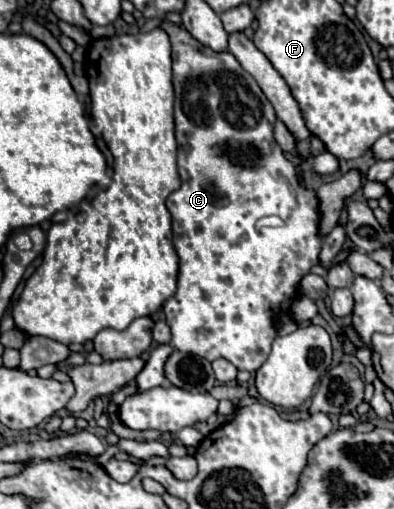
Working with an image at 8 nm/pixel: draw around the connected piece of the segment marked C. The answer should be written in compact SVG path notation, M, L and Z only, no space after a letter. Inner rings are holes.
M163 23L161 29L165 29L171 37L171 45L173 45L173 87L175 87L175 139L177 139L177 169L181 175L181 187L177 191L173 191L167 197L167 209L171 211L173 217L173 245L179 253L179 279L177 279L177 291L173 297L169 297L163 305L165 317L167 317L167 325L171 327L171 341L169 345L177 351L183 353L191 353L191 355L199 355L207 361L215 361L219 357L231 361L237 369L243 371L255 371L259 369L259 365L263 365L263 361L267 359L267 353L271 353L271 341L277 337L277 329L273 327L273 319L275 313L279 311L287 311L291 307L291 301L297 297L299 293L299 281L305 273L309 273L309 269L313 265L317 265L317 255L321 251L321 237L317 233L317 223L319 223L319 211L317 211L317 197L315 191L309 187L301 187L297 173L295 173L295 165L291 161L287 161L283 157L283 151L279 149L279 145L275 145L273 139L273 123L275 123L275 109L273 105L267 101L267 97L263 95L263 91L259 89L257 81L239 65L239 61L223 51L223 53L215 53L213 49L205 49L203 45L199 45L199 41L195 41L185 29L173 25L173 23ZM267 215L277 215L283 219L282 227L263 227L257 229L255 223L261 217Z

